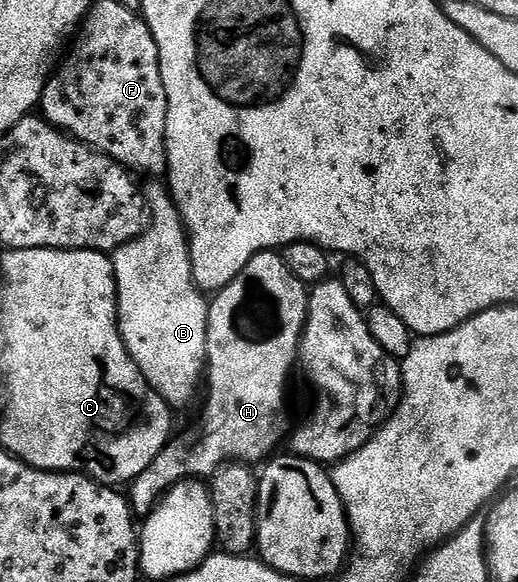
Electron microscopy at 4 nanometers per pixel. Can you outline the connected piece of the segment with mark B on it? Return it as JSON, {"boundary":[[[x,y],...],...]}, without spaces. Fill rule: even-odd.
{"boundary":[[[152,182],[149,188],[146,188],[146,212],[150,217],[150,223],[145,227],[143,234],[126,242],[123,246],[111,253],[114,274],[116,275],[116,314],[120,322],[120,336],[127,346],[129,354],[134,358],[138,370],[146,378],[146,382],[157,394],[164,399],[170,406],[176,404],[188,404],[196,396],[196,387],[201,387],[202,377],[206,372],[206,361],[208,358],[208,305],[205,293],[197,288],[192,281],[192,255],[188,252],[188,233],[184,227],[184,219],[180,217],[179,210],[176,209],[176,203],[172,201],[172,193],[160,182]]]}

